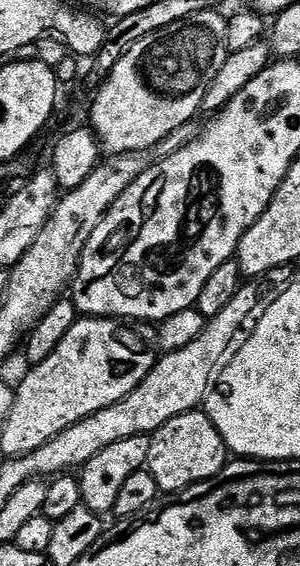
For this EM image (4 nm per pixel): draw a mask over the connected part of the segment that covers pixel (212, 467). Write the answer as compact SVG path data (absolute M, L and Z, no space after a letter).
M197 409L166 421L166 425L152 432L146 469L154 477L160 492L170 496L214 478L228 462L229 449L222 441L214 421L210 421L207 411Z

